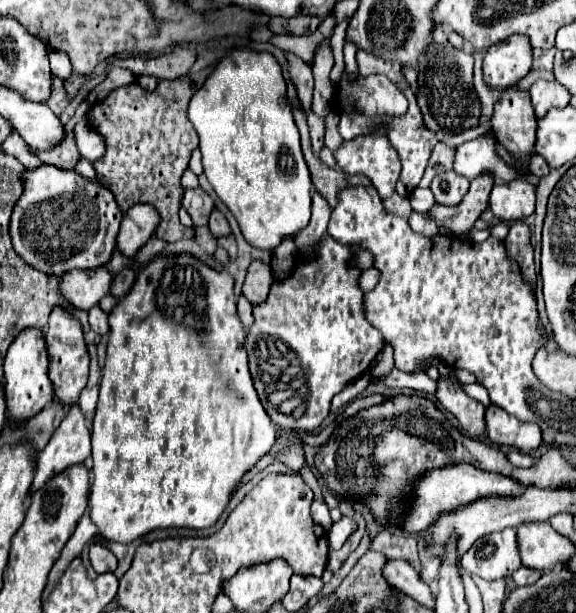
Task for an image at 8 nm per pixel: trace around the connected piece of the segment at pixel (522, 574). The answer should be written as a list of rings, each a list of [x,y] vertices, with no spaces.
[[[521,567],[521,569],[517,569],[517,573],[513,573],[513,581],[517,587],[525,587],[525,585],[535,583],[535,577],[541,577],[541,571],[531,569],[531,567]]]

